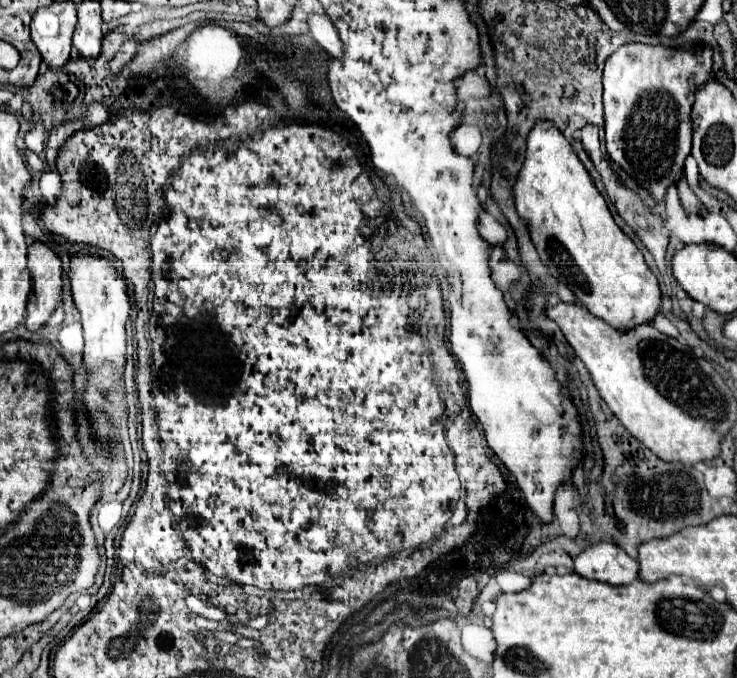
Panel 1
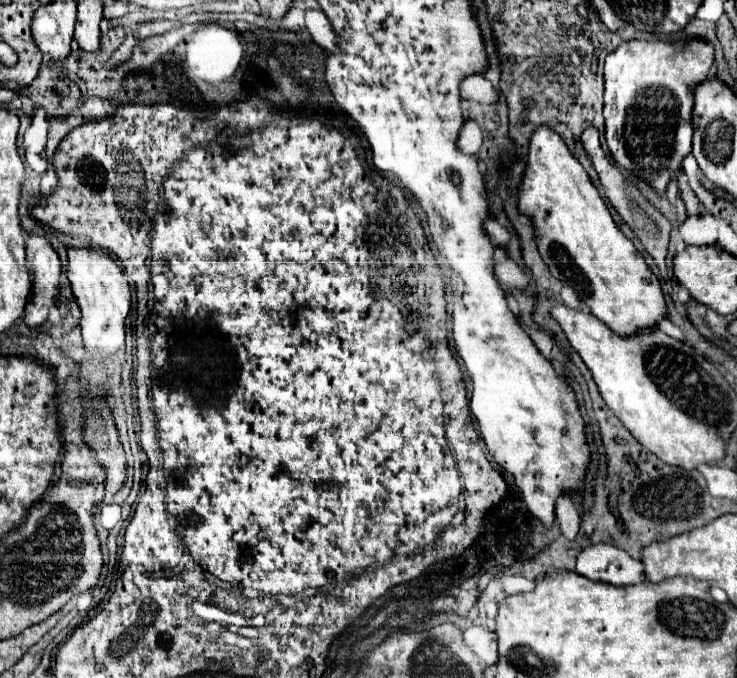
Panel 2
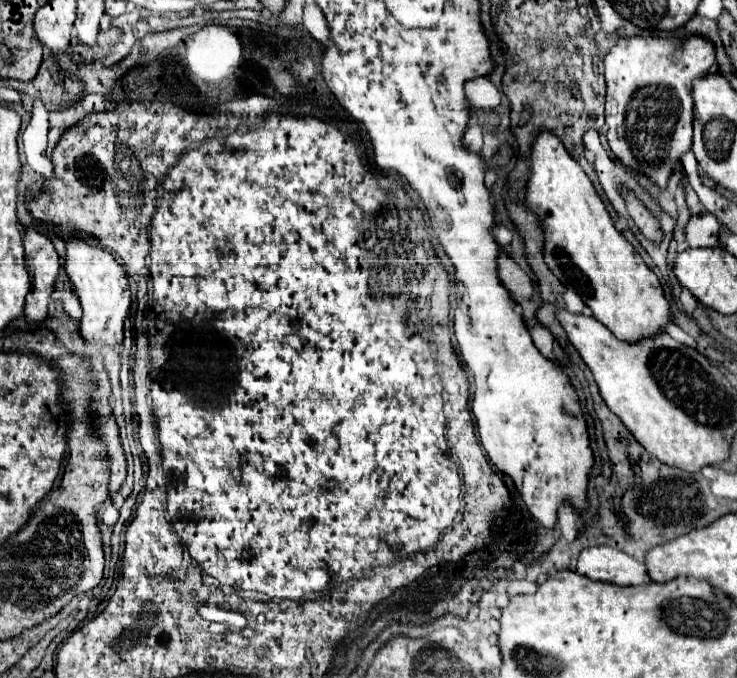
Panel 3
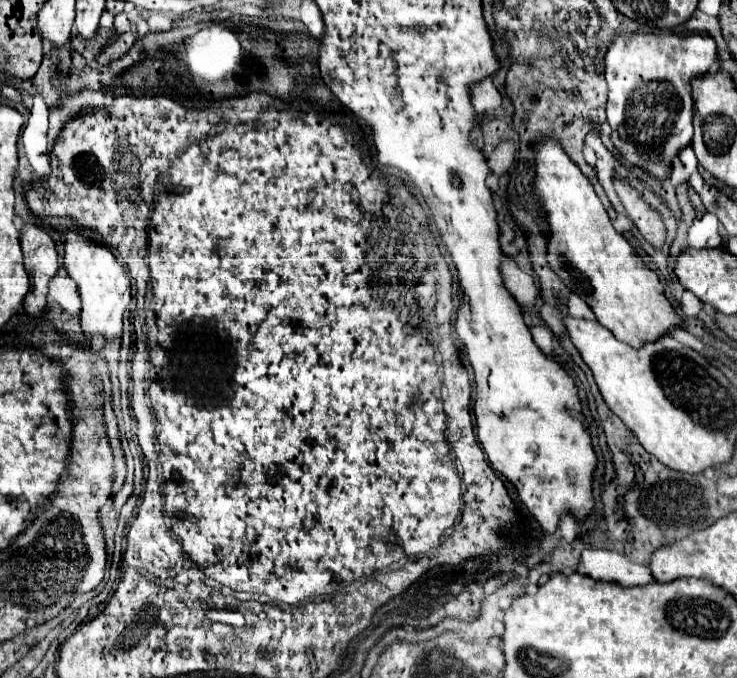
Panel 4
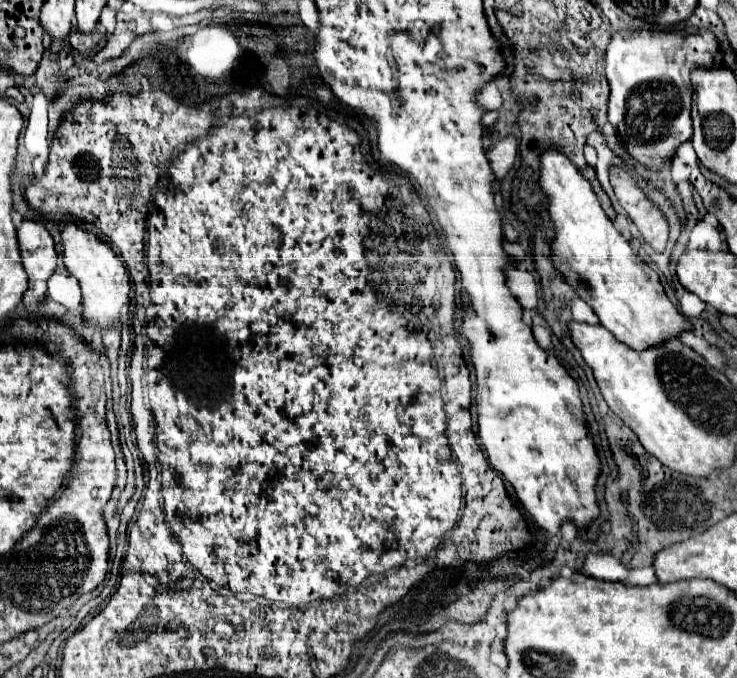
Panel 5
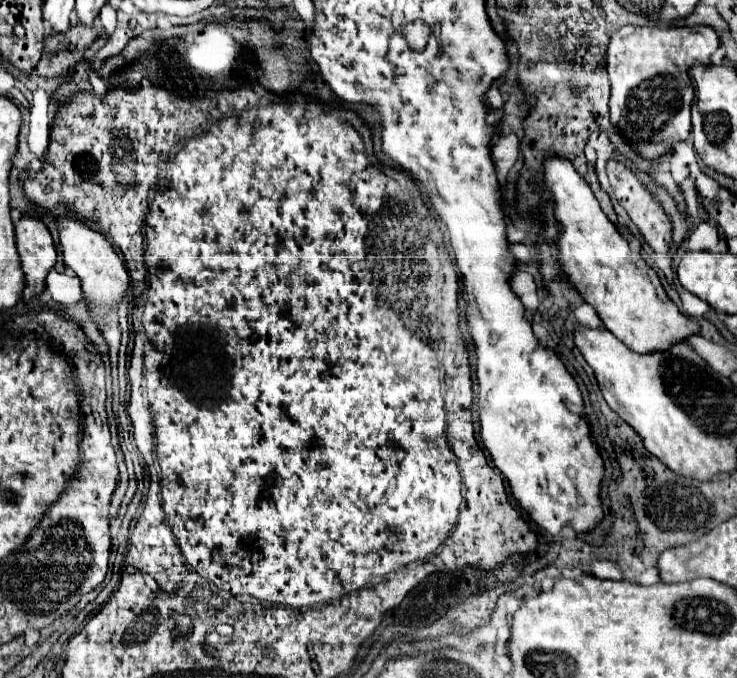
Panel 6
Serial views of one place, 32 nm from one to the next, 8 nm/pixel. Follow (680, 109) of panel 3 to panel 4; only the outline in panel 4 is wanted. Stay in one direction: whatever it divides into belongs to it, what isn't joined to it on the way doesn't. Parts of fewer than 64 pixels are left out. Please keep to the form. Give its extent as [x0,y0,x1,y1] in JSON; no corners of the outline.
[604,34,716,182]

